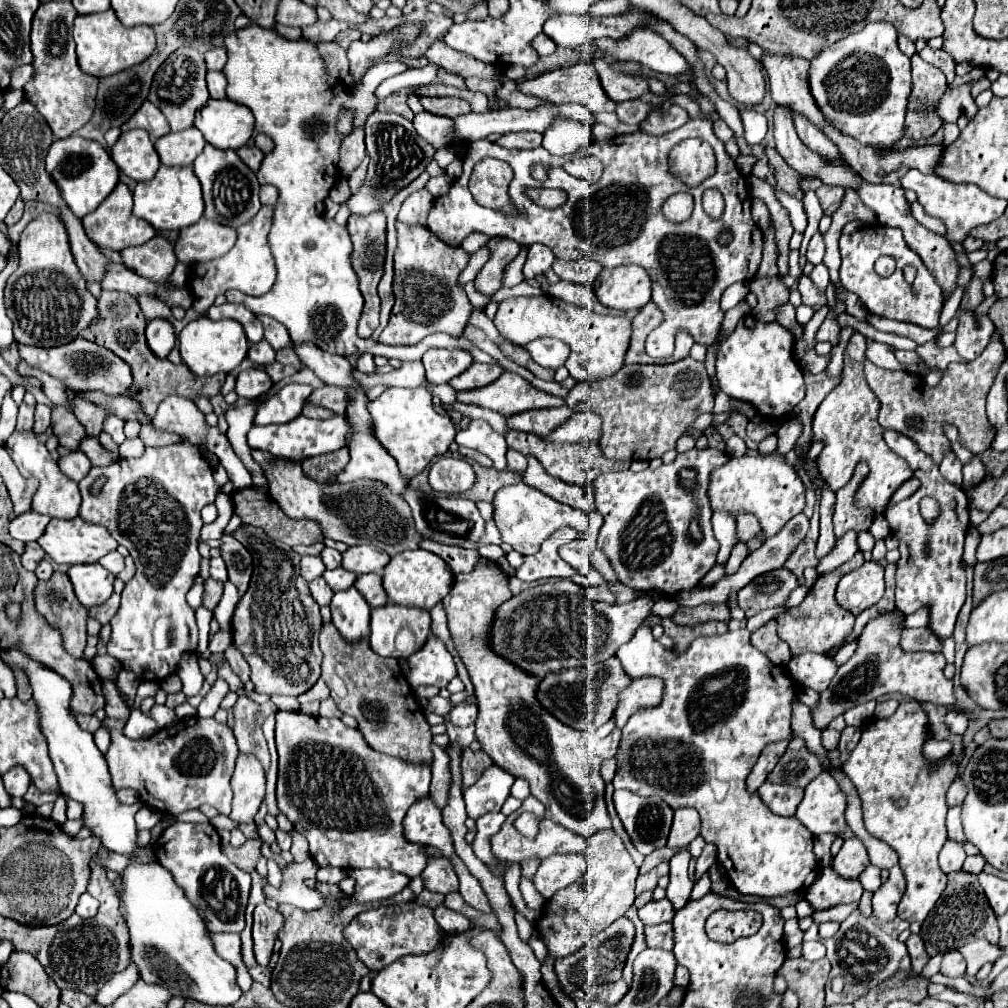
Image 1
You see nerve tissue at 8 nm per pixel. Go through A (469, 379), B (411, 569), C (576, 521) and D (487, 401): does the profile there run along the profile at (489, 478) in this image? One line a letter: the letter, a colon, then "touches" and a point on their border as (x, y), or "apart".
A: apart
B: apart
C: touches (505, 487)
D: apart

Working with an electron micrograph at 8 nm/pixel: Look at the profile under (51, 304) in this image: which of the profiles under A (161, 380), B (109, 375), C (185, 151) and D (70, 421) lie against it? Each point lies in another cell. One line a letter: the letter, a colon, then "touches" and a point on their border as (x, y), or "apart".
A: touches (93, 319)
B: touches (50, 346)
C: apart
D: apart

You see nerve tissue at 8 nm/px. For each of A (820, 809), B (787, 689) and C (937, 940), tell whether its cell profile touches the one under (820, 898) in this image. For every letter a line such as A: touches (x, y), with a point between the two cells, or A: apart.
A: apart
B: touches (814, 879)
C: apart

